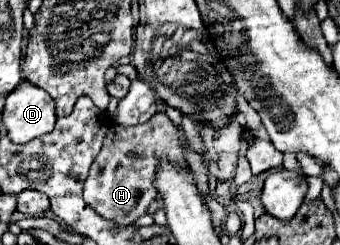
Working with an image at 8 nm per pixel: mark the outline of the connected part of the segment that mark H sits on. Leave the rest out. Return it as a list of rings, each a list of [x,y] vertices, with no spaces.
[[[157,113],[147,123],[135,127],[113,125],[109,127],[103,147],[91,165],[89,177],[85,179],[83,199],[101,217],[131,225],[141,215],[145,215],[149,211],[149,205],[159,197],[159,191],[155,189],[155,171],[161,159],[169,159],[179,169],[189,171],[191,177],[197,177],[187,161],[187,151],[191,151],[191,145],[185,131],[177,123],[173,123],[167,113]]]

